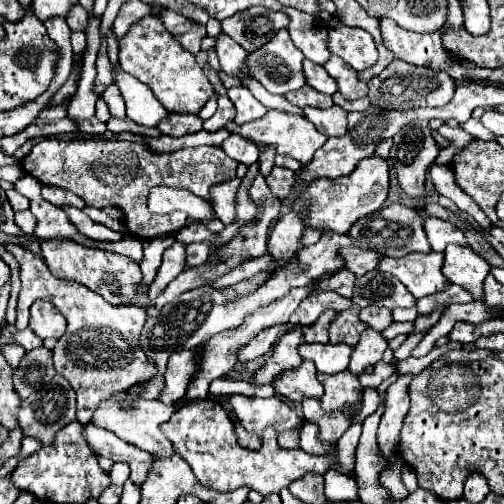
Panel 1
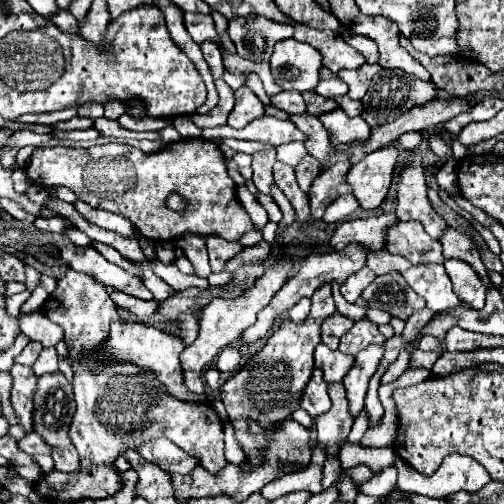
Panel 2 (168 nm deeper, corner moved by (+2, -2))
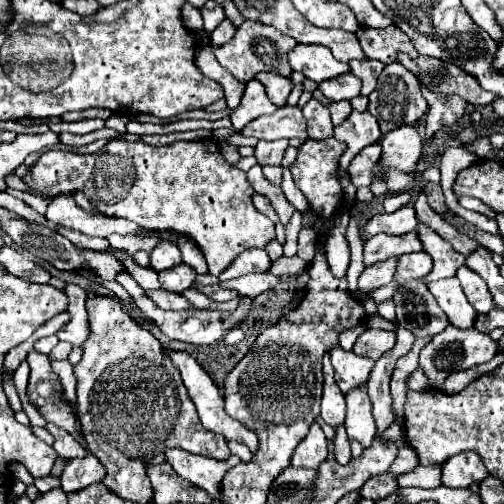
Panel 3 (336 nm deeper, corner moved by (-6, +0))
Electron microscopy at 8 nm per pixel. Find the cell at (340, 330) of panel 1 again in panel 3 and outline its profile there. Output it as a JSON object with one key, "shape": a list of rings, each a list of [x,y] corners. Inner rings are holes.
{"shape":[[[366,328],[358,336],[352,352],[356,352],[358,356],[372,358],[372,360],[380,360],[384,352],[392,350],[394,342],[396,342],[396,334],[394,332],[378,330],[378,328]]]}

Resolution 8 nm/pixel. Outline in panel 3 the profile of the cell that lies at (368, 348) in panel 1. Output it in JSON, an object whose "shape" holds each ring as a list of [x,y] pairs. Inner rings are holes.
{"shape":[[[366,382],[352,388],[346,394],[346,404],[348,404],[348,412],[346,412],[344,424],[346,424],[348,440],[358,440],[364,448],[370,446],[376,434],[376,424],[370,412],[370,398],[368,398]]]}

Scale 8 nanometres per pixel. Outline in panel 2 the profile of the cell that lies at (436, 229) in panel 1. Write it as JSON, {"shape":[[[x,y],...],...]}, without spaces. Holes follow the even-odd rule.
{"shape":[[[448,228],[448,232],[444,232],[444,236],[440,238],[440,244],[444,248],[446,258],[458,258],[458,260],[470,264],[476,270],[476,274],[480,276],[480,280],[484,282],[484,286],[486,288],[492,286],[492,282],[488,278],[488,270],[482,264],[482,258],[480,258],[478,250],[474,248],[474,244],[472,244],[472,240],[468,236],[456,232],[454,228]]]}

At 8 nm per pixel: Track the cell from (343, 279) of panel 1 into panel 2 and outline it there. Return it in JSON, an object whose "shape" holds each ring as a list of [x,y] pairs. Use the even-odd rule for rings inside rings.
{"shape":[[[364,268],[364,270],[352,274],[352,276],[342,284],[340,292],[342,292],[342,296],[344,296],[348,302],[356,302],[356,298],[364,292],[364,288],[366,288],[368,284],[372,284],[374,278],[376,278],[376,274],[374,274],[370,268]]]}

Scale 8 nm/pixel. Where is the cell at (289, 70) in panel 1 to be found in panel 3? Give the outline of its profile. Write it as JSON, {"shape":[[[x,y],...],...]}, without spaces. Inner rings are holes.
{"shape":[[[298,44],[294,50],[288,52],[288,62],[294,72],[302,72],[308,80],[314,80],[316,84],[350,70],[348,64],[336,60],[332,52],[324,46]]]}

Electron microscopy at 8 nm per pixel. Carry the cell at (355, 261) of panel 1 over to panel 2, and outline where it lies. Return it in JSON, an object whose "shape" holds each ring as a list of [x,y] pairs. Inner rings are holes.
{"shape":[[[378,250],[378,252],[370,252],[368,254],[368,268],[374,270],[378,276],[380,274],[386,274],[386,272],[406,272],[410,268],[410,260],[402,258],[402,256],[396,256],[396,254],[390,254],[388,250]]]}

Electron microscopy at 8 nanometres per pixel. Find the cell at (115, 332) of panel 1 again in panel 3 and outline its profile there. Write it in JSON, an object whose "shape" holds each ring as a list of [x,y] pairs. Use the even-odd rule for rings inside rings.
{"shape":[[[164,348],[164,354],[166,354],[166,356],[174,362],[174,366],[180,370],[180,374],[182,374],[182,382],[184,382],[184,386],[186,386],[186,390],[188,390],[188,394],[190,394],[190,398],[192,398],[196,410],[198,410],[198,416],[200,416],[204,428],[222,434],[226,440],[240,440],[240,442],[244,442],[252,452],[256,452],[256,446],[258,446],[258,438],[256,438],[256,434],[252,434],[252,430],[240,426],[240,422],[228,418],[228,414],[224,412],[224,400],[222,400],[222,394],[220,394],[218,386],[214,384],[214,380],[206,374],[206,370],[204,370],[204,368],[202,368],[202,366],[188,354],[188,352],[176,352],[176,350],[168,350],[168,348]]]}

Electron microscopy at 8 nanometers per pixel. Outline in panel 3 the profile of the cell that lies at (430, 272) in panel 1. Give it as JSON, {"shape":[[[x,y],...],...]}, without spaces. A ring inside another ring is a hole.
{"shape":[[[456,276],[438,282],[428,282],[428,290],[434,294],[440,308],[446,312],[450,324],[458,328],[470,328],[474,324],[476,310],[472,310],[470,302],[466,300]]]}

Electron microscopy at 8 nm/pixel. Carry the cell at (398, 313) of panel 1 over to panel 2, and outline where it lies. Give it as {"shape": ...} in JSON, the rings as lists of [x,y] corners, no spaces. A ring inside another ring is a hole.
{"shape":[[[368,308],[366,310],[366,318],[370,320],[370,322],[374,322],[374,324],[388,324],[390,322],[390,314],[388,312],[382,312],[382,310],[376,310],[376,308]]]}

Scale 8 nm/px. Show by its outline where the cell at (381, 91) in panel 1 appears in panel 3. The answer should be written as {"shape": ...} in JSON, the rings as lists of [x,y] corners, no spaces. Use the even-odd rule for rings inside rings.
{"shape":[[[388,64],[382,70],[378,78],[378,88],[368,96],[368,100],[370,100],[368,112],[372,112],[374,118],[378,120],[382,134],[388,134],[390,130],[396,130],[406,124],[414,124],[428,110],[428,104],[420,92],[418,78],[400,64]]]}

